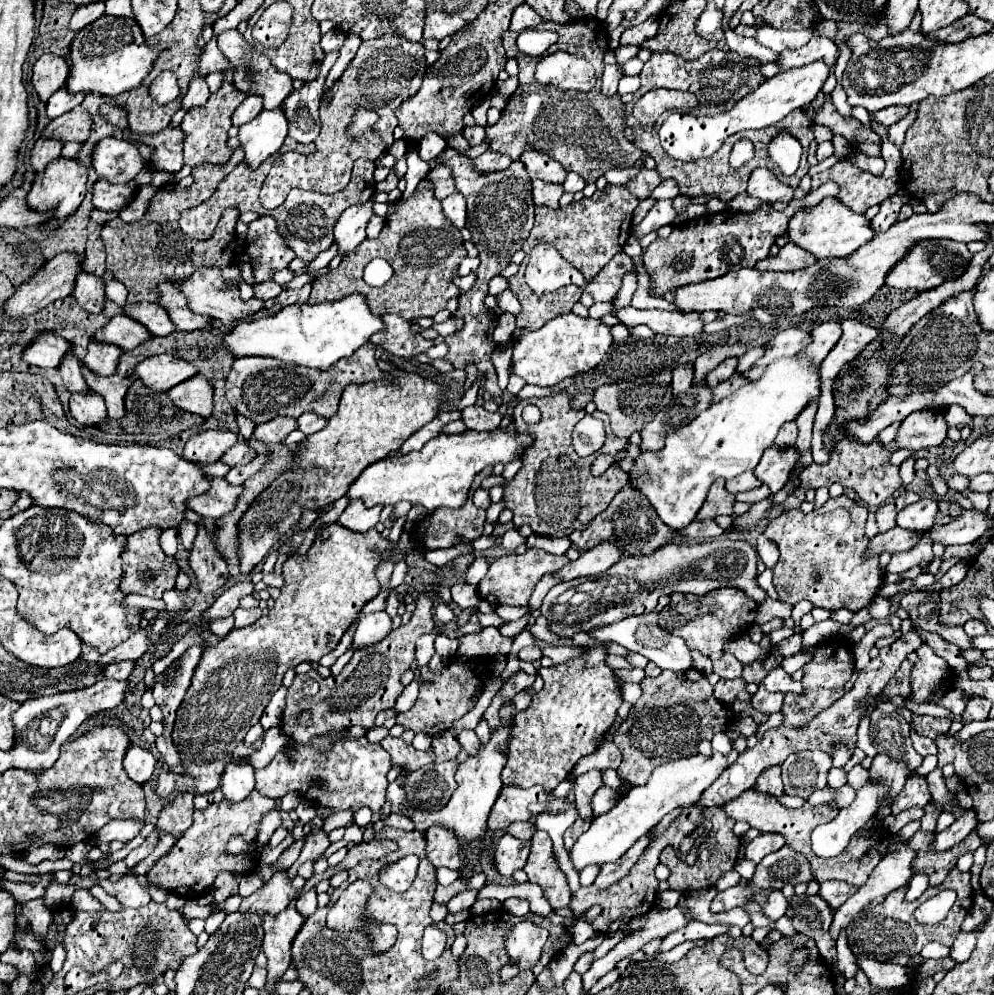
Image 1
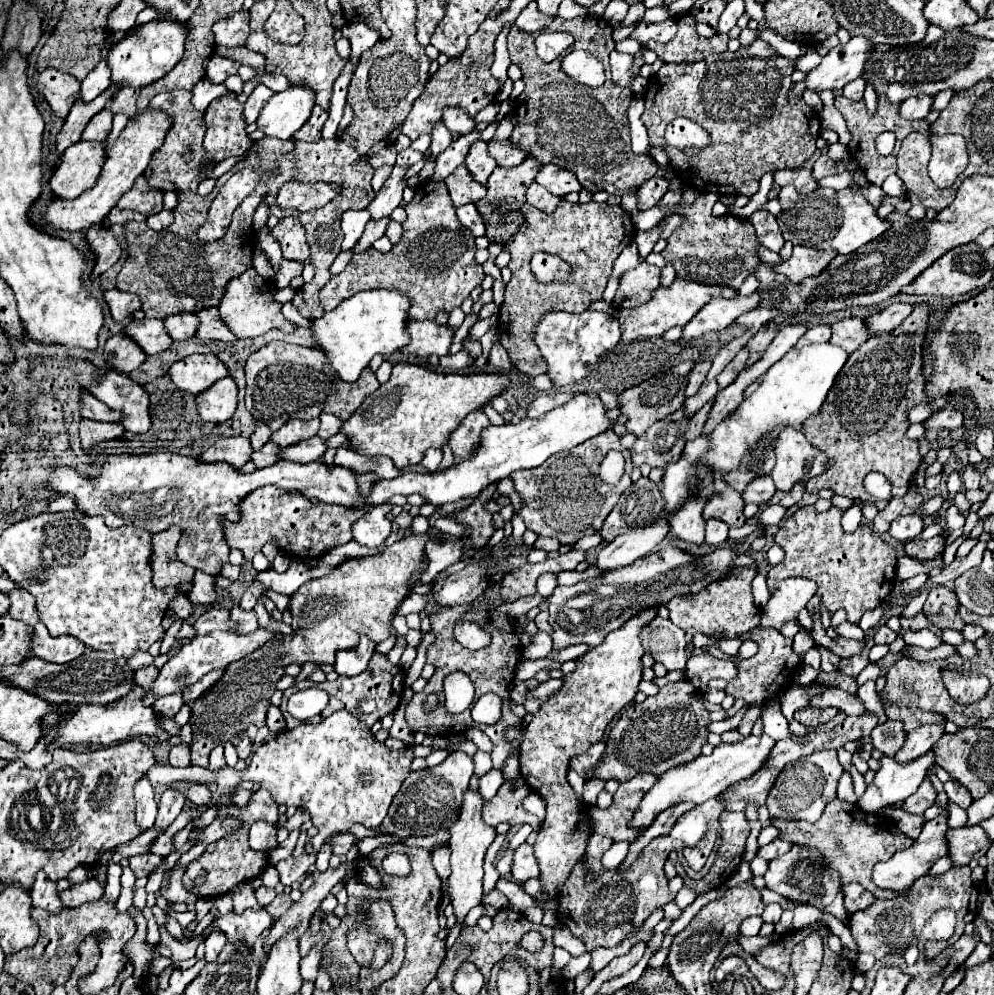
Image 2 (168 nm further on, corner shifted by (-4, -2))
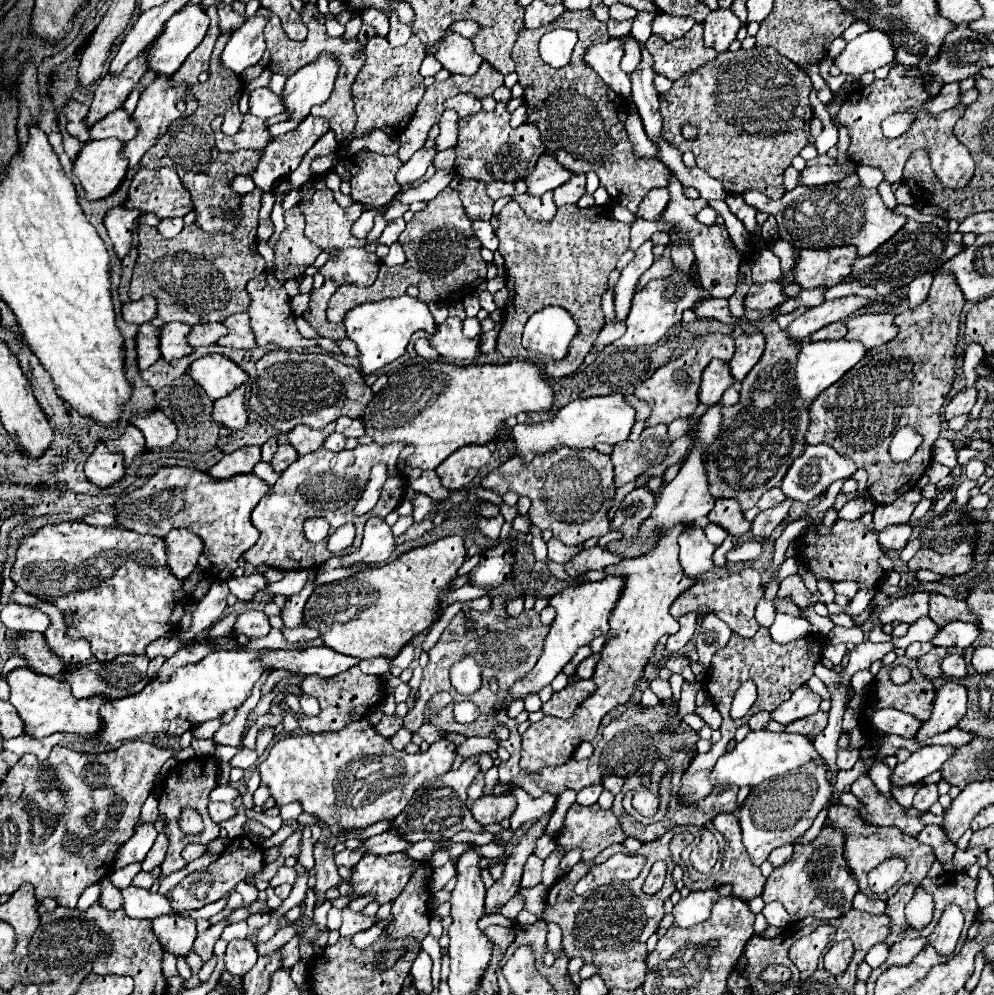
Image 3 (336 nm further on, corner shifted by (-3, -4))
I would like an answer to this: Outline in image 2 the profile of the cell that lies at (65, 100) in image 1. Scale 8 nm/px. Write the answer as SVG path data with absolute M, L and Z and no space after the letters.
M103 57L99 61L99 65L83 79L81 83L81 95L79 101L93 101L97 95L101 95L107 87L111 85L111 73L109 73L109 65L107 65L107 57Z

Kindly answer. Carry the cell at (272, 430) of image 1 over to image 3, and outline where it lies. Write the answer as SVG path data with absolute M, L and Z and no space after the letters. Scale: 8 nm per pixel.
M332 423L326 425L324 429L318 429L318 431L310 429L310 427L306 427L306 425L298 425L298 427L294 427L292 431L288 431L288 433L284 435L284 439L286 439L288 445L292 445L292 447L296 449L298 455L306 455L308 451L320 449L322 443L324 443L324 439L326 439L332 431L334 431Z

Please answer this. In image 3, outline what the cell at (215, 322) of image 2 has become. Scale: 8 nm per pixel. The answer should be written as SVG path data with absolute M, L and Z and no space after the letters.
M234 313L228 319L222 321L228 329L228 335L218 339L218 345L222 347L234 347L234 349L250 349L254 347L254 335L248 327L248 315L246 313Z

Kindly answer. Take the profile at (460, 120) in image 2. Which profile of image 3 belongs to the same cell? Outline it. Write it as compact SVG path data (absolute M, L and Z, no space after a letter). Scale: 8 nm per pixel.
M460 93L460 95L452 97L452 99L448 99L444 103L444 109L454 109L460 115L460 119L464 119L464 117L472 117L472 115L480 113L482 105L480 105L480 101L474 95Z

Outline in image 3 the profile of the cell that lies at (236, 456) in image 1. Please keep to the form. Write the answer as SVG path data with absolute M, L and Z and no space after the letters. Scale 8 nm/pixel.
M280 443L278 449L276 449L276 453L274 453L274 457L272 457L272 461L270 461L270 465L272 465L272 469L280 475L280 473L282 473L286 467L290 467L296 459L298 459L296 451L294 451L292 447L288 447L288 443Z

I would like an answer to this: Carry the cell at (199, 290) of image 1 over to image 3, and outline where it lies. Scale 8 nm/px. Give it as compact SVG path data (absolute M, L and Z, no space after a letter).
M260 273L258 277L254 277L248 285L246 291L250 295L250 307L248 307L248 315L250 315L250 327L252 333L256 337L256 345L264 347L268 343L278 345L280 349L288 349L288 351L300 351L306 347L314 347L316 339L306 339L298 333L296 323L294 323L294 311L290 307L290 297L284 291L284 285L268 275L268 273Z

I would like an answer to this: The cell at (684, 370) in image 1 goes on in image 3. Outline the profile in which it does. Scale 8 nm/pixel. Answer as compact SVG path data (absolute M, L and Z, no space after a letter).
M710 361L710 365L702 373L702 383L698 391L698 399L702 405L712 405L722 399L722 393L734 385L734 379L728 373L728 365L722 361Z

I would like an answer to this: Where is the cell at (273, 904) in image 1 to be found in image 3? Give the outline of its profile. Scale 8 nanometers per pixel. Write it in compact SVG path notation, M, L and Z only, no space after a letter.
M232 939L224 953L226 969L234 975L244 975L248 969L254 967L258 959L258 951L252 939Z

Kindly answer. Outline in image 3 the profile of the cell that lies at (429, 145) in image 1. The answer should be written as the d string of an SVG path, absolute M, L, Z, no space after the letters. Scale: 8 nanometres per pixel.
M444 111L440 117L440 135L436 139L436 147L438 149L448 149L456 145L456 137L458 137L458 115L456 111Z

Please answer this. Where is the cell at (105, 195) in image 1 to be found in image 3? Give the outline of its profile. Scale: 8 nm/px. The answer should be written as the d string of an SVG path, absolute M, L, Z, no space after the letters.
M170 167L160 171L138 169L130 181L124 207L150 211L156 217L166 219L184 217L188 211L192 211L192 201L188 191L182 187L176 171Z

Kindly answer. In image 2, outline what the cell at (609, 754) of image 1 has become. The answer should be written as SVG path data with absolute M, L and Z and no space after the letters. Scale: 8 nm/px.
M597 741L597 743L595 743L593 747L589 747L585 753L573 757L571 769L575 769L581 777L587 777L587 775L585 775L587 769L591 769L591 767L597 765L597 761L601 759L601 753L603 753L603 751L605 751L605 741Z

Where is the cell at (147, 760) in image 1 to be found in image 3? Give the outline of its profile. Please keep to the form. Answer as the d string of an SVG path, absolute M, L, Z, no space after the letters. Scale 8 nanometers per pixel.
M152 823L138 825L134 829L134 835L116 853L116 863L128 865L128 863L134 863L134 861L142 861L146 857L146 853L150 851L154 839L156 839L156 827Z

